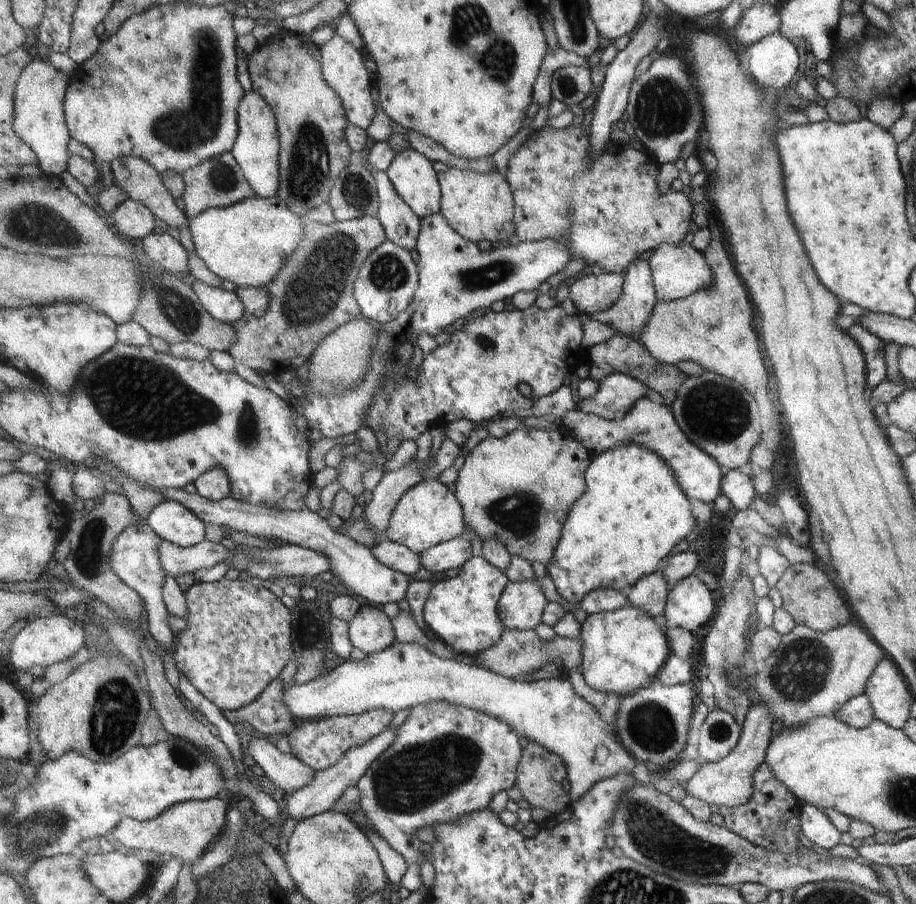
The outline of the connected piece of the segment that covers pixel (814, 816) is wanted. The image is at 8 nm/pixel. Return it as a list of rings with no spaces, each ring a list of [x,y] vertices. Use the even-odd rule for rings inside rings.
[[[800,804],[799,808],[799,828],[807,840],[828,851],[839,844],[840,832],[822,811],[808,804]]]

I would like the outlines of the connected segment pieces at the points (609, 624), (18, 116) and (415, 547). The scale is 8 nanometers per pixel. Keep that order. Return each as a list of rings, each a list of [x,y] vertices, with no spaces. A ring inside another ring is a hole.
[[[663,573],[650,574],[635,586],[622,590],[629,602],[625,608],[587,616],[580,636],[583,644],[581,670],[591,688],[624,697],[649,686],[657,678],[673,653],[668,639],[671,628],[665,616],[671,587]]]
[[[37,58],[23,70],[14,90],[13,130],[37,154],[39,167],[47,176],[61,176],[67,171],[67,162],[72,155],[67,148],[72,136],[66,121],[65,109],[71,78],[72,76],[57,70],[50,61]]]
[[[426,479],[410,488],[391,515],[389,530],[385,538],[407,546],[415,554],[423,554],[426,550],[441,543],[465,536],[465,513],[459,504],[456,493],[451,492],[439,479]]]

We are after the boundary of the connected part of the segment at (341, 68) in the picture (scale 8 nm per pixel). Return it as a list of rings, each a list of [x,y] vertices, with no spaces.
[[[335,33],[335,36],[321,47],[321,51],[323,76],[327,84],[330,84],[331,88],[339,93],[350,124],[367,131],[374,123],[373,118],[375,118],[377,110],[373,104],[373,96],[371,96],[373,82],[369,78],[369,70],[365,68],[365,60],[363,60],[360,50],[355,48],[351,42],[347,42],[343,36]]]

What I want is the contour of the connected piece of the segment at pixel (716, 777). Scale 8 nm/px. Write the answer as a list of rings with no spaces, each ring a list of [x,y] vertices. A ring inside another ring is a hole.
[[[756,700],[746,716],[745,722],[740,726],[739,742],[737,746],[719,762],[704,762],[703,766],[697,768],[697,772],[691,776],[687,783],[687,794],[693,798],[698,798],[708,804],[731,807],[747,802],[749,792],[751,792],[751,774],[763,763],[763,754],[771,738],[771,724],[773,724],[771,712],[767,706]]]

